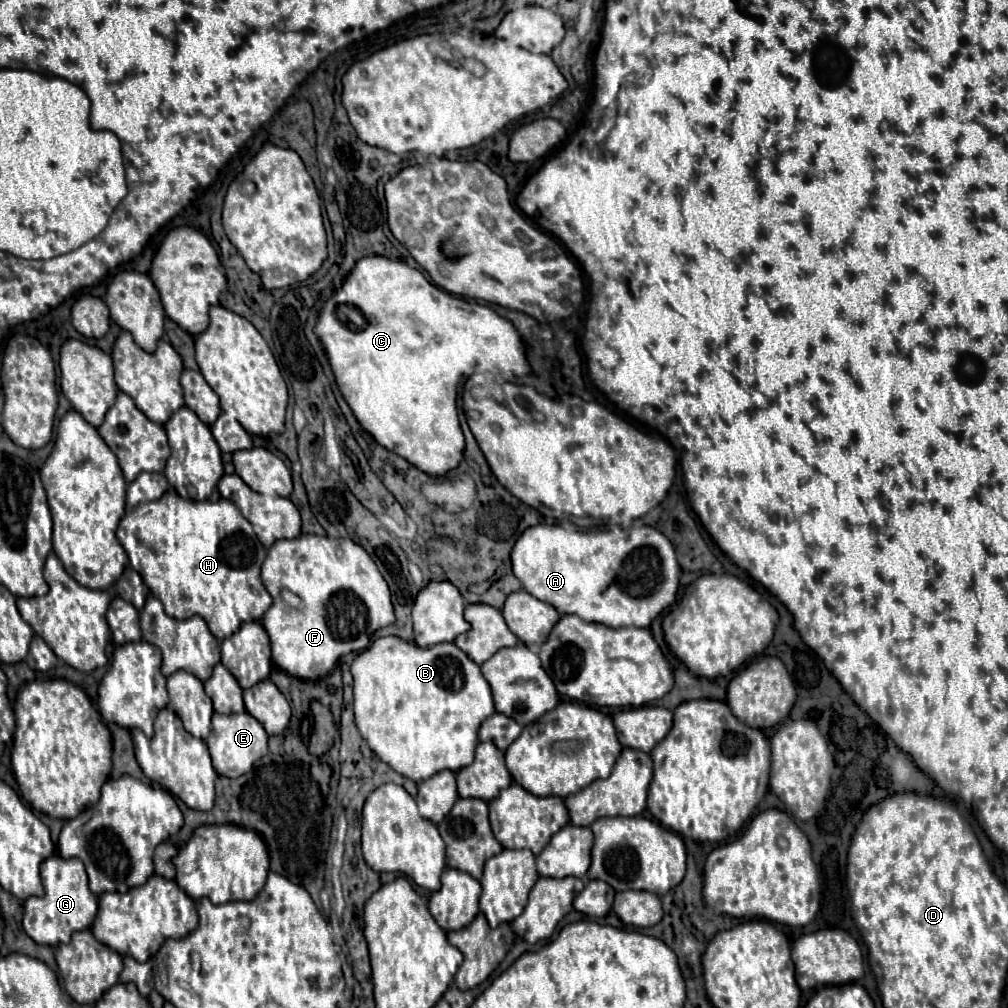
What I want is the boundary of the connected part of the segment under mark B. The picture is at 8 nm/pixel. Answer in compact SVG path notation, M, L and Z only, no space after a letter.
M385 636L355 658L351 674L355 724L369 748L395 772L421 782L443 768L459 772L471 764L479 726L495 706L479 666L455 644L421 650L413 642Z

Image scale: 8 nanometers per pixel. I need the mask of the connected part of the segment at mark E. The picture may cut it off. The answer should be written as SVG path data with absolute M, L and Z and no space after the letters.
M247 712L229 716L215 714L211 724L211 736L207 738L207 748L211 752L217 774L227 778L239 778L241 774L247 774L253 768L253 764L267 754L267 738L269 736L265 728Z

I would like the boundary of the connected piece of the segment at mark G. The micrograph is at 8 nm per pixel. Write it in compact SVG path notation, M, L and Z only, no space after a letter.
M53 856L41 866L41 880L45 894L41 898L27 898L23 908L23 930L37 944L59 946L71 940L73 932L87 930L97 916L97 896L89 890L89 880L85 866L79 858L63 860L61 856Z

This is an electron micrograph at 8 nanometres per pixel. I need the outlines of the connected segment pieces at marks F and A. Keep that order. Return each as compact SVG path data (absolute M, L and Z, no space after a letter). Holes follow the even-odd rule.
M315 534L277 540L267 550L261 580L273 596L271 608L261 618L265 632L271 634L273 662L299 680L329 676L339 658L365 650L379 628L395 622L391 590L383 574L353 540ZM289 594L297 598L297 604L289 604Z
M539 524L519 536L511 552L511 562L515 576L531 596L551 604L561 616L577 614L585 622L605 624L609 628L649 628L651 622L675 602L681 572L671 542L651 526L633 526L629 530L615 526L609 530L577 532Z

